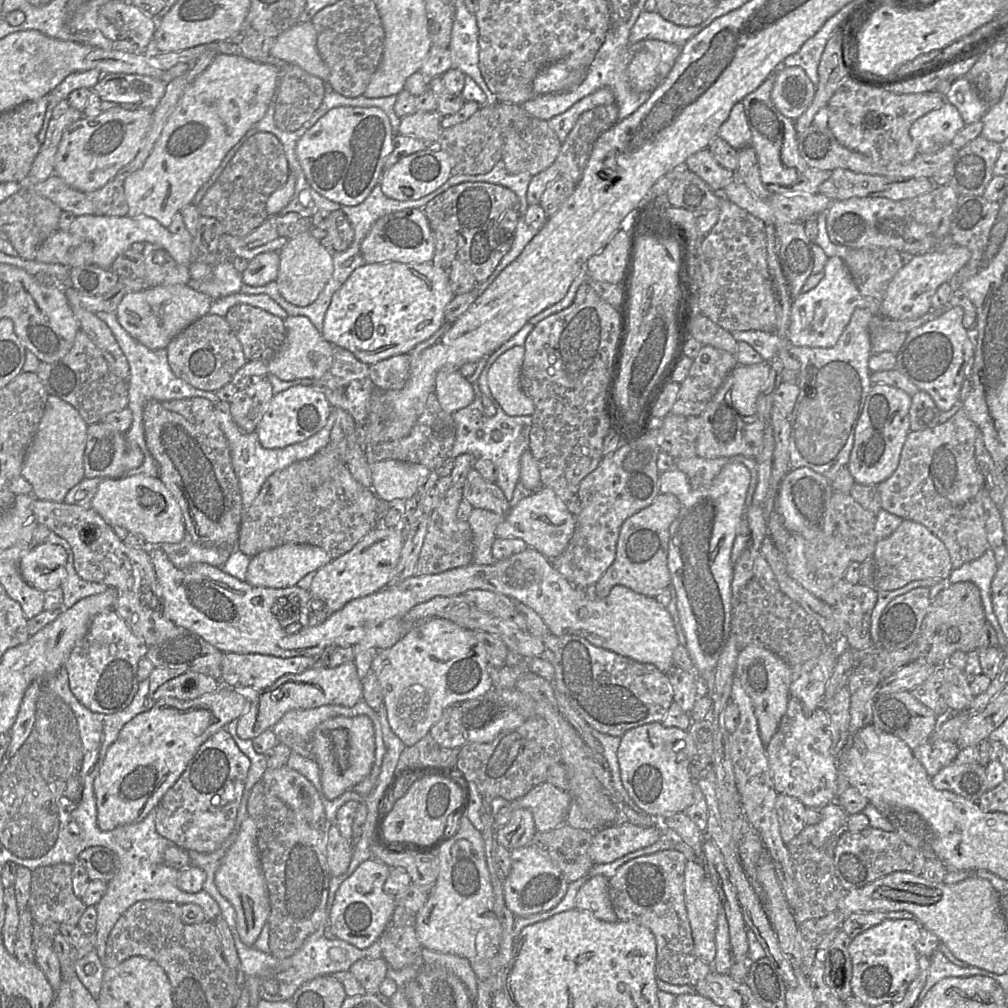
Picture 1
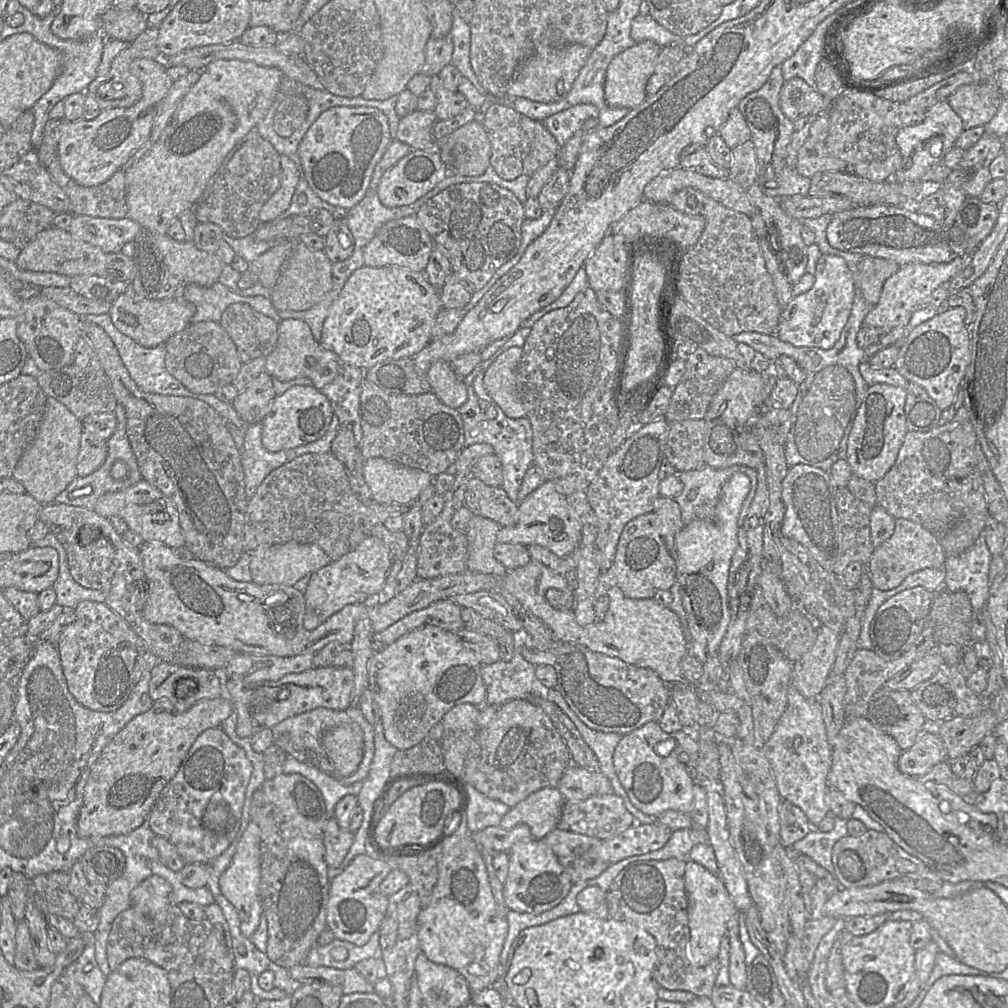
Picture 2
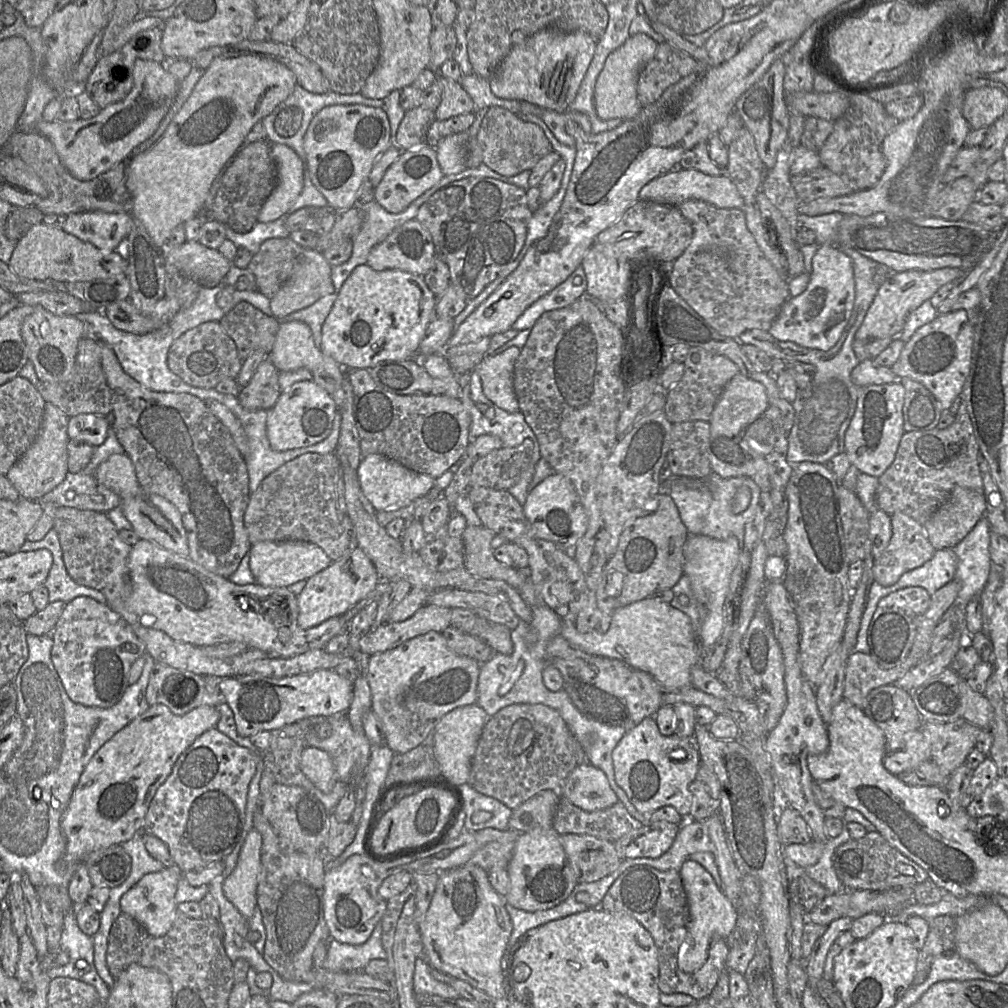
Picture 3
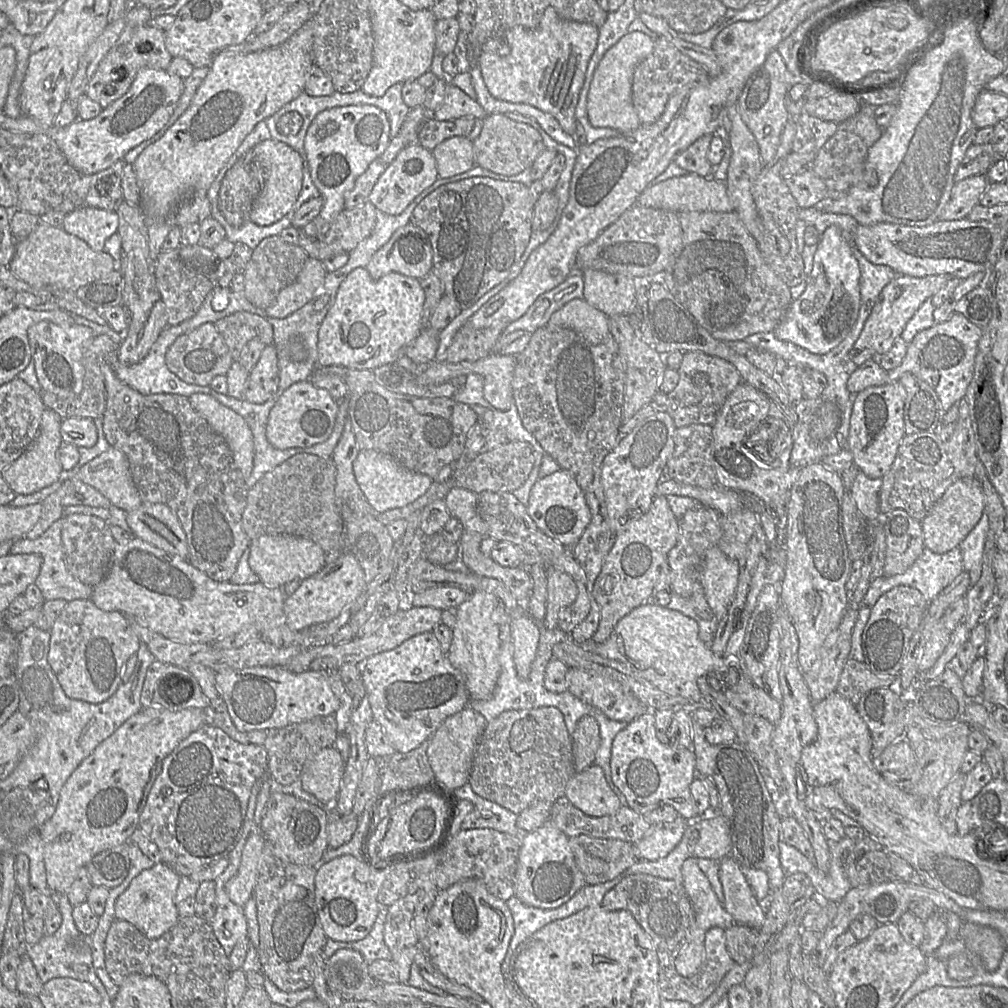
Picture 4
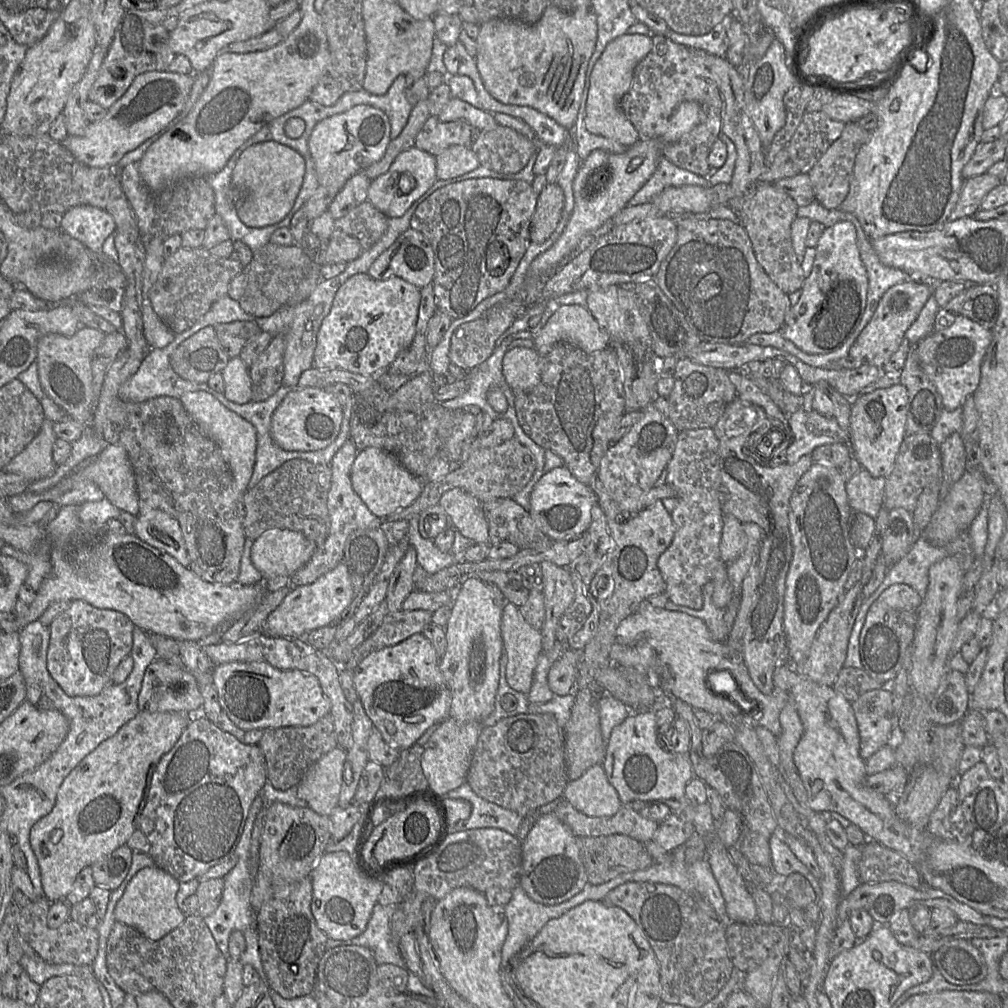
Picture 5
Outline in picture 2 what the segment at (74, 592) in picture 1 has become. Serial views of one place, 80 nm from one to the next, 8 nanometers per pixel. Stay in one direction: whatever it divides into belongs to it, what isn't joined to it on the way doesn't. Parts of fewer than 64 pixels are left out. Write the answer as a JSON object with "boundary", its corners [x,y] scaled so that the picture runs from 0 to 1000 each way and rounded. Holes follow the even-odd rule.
{"boundary":[[[52,528],[43,535],[31,538],[30,543],[52,543],[59,551],[59,570],[52,583],[56,587],[56,599],[64,604],[74,603],[81,596],[101,597],[101,587],[78,580],[69,569],[66,549]]]}

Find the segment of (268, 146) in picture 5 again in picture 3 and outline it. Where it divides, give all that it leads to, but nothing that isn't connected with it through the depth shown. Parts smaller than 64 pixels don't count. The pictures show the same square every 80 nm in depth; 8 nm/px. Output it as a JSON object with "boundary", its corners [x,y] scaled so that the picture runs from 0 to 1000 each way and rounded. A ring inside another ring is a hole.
{"boundary":[[[269,143],[268,146],[274,162],[275,183],[256,212],[258,221],[271,220],[283,213],[302,184],[300,160],[294,151],[282,143]]]}

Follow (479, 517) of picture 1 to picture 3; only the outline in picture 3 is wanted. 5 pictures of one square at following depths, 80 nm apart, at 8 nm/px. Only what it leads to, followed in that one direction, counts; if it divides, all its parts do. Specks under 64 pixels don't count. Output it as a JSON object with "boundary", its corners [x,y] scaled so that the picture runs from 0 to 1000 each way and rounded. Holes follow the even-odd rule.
{"boundary":[[[463,521],[458,536],[460,563],[472,572],[499,575],[511,584],[519,581],[524,573],[522,565],[504,563],[489,551],[487,537],[491,528],[481,522]]]}

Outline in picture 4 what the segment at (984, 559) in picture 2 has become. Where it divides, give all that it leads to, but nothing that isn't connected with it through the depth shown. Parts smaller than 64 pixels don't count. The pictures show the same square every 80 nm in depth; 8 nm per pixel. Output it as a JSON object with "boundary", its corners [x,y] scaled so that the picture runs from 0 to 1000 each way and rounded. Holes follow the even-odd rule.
{"boundary":[[[976,508],[968,522],[951,541],[955,553],[955,564],[961,569],[963,581],[967,580],[973,572],[980,528],[981,517],[979,509]]]}

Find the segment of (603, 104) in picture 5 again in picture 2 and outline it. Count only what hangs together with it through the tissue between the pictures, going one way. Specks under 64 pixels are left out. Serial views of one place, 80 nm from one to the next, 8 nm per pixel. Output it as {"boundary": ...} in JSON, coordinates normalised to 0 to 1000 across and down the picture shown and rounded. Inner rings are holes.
{"boundary":[[[637,41],[611,55],[601,69],[599,97],[606,107],[623,107],[635,104],[642,96],[641,83],[647,74],[656,47],[647,41]]]}

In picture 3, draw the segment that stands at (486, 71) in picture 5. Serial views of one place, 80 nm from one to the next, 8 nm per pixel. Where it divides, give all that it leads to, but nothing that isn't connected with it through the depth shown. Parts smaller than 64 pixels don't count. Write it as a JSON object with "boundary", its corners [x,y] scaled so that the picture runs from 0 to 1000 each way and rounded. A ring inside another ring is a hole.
{"boundary":[[[540,29],[526,36],[510,31],[507,41],[505,54],[485,78],[488,92],[494,97],[523,100],[553,112],[564,110],[588,58],[592,40],[576,31]]]}

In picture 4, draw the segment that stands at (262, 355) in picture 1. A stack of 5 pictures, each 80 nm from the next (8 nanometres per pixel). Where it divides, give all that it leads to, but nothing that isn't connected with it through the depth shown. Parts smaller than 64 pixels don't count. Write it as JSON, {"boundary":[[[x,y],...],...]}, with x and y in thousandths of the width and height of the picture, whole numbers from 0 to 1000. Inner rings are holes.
{"boundary":[[[237,309],[212,321],[232,357],[237,357],[241,345],[249,337],[258,337],[264,343],[271,341],[271,324],[263,314]]]}

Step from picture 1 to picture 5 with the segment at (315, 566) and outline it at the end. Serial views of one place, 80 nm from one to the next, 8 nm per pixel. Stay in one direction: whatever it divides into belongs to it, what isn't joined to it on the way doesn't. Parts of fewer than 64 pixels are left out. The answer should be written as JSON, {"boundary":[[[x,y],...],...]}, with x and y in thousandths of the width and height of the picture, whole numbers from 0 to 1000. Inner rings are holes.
{"boundary":[[[269,525],[255,534],[249,545],[249,558],[261,570],[261,575],[274,571],[289,572],[301,563],[311,551],[314,541],[300,529],[286,525]]]}

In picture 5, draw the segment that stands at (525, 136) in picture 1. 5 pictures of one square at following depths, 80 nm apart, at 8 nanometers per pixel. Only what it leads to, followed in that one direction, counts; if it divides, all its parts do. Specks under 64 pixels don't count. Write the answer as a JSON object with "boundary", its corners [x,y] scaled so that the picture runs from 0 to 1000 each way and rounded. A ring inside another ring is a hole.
{"boundary":[[[494,123],[487,129],[473,130],[467,149],[476,165],[494,172],[510,173],[523,164],[533,146],[512,129]]]}

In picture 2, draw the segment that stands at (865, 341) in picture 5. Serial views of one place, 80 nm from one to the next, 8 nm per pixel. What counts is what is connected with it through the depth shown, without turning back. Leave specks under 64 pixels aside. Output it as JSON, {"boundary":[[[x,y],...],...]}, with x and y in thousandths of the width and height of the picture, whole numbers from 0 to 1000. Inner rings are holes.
{"boundary":[[[961,254],[949,255],[939,261],[902,261],[879,278],[870,302],[856,317],[856,323],[899,324],[905,312],[924,302],[926,290],[938,280],[942,280],[958,265]]]}

